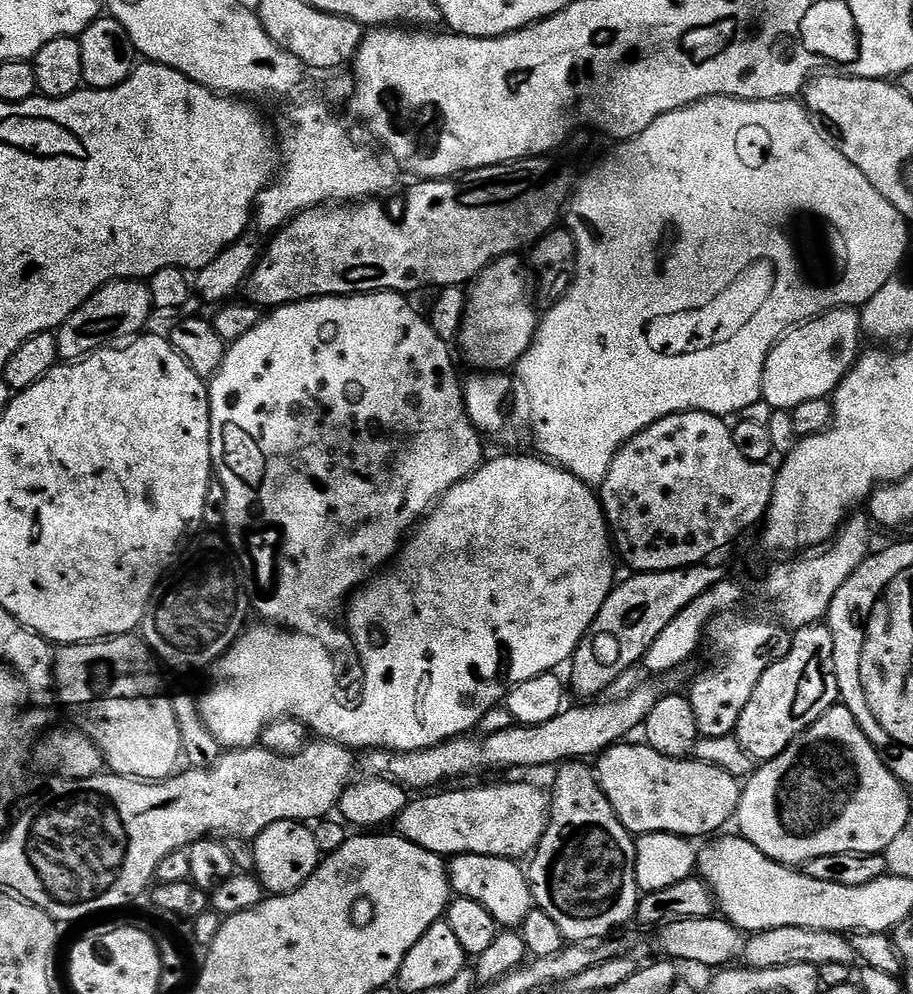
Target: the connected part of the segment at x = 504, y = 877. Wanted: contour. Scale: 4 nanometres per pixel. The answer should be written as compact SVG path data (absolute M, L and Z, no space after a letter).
M470 854L451 857L448 875L457 897L486 906L501 929L516 930L534 911L532 885L528 883L527 871L523 867L519 868L520 866L517 861L508 860L504 856Z

